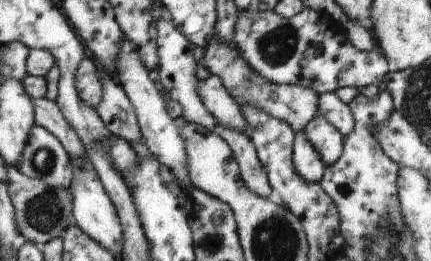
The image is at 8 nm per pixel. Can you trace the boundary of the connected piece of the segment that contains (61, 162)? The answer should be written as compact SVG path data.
M36 124L28 133L17 167L24 176L42 179L52 188L70 188L74 172L70 154L48 129Z

